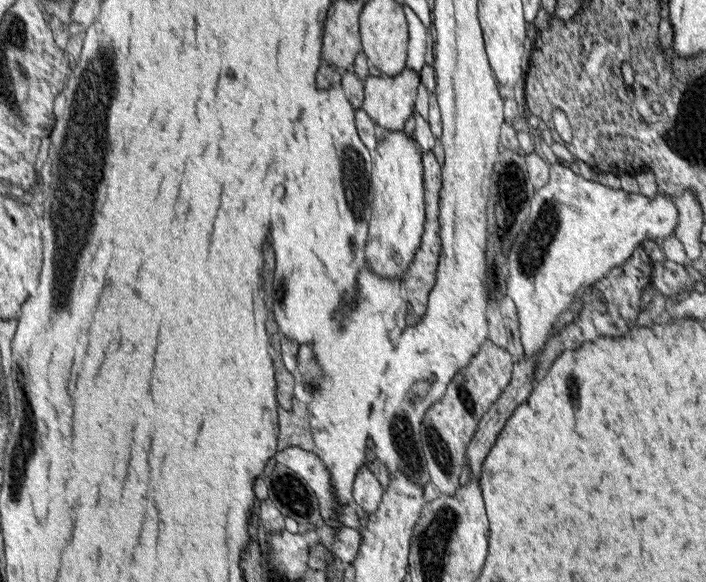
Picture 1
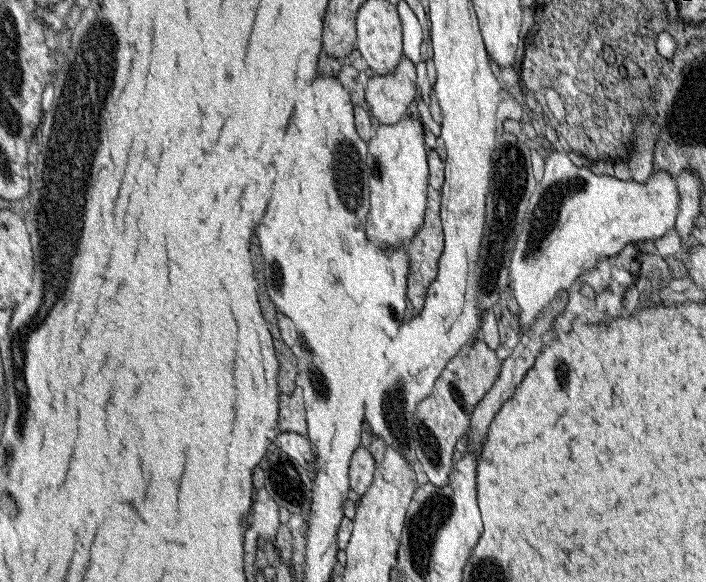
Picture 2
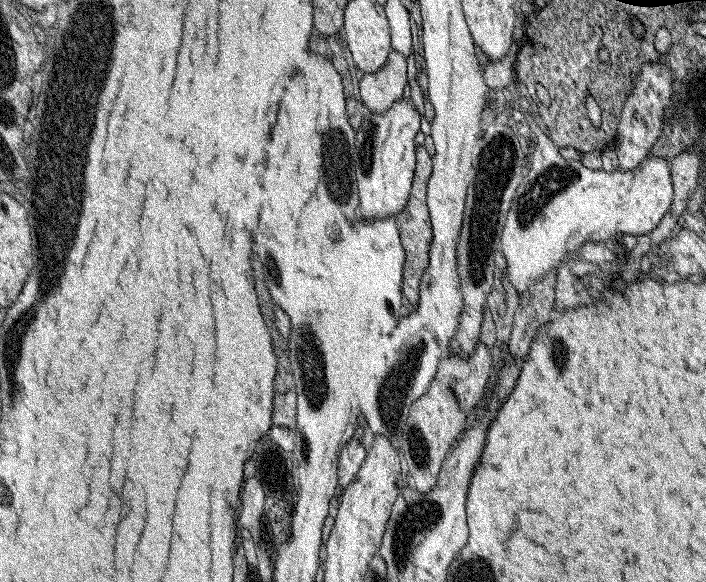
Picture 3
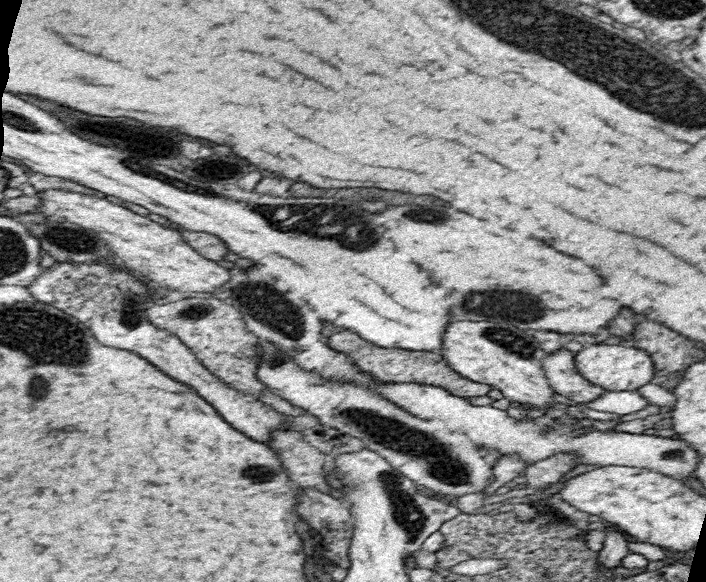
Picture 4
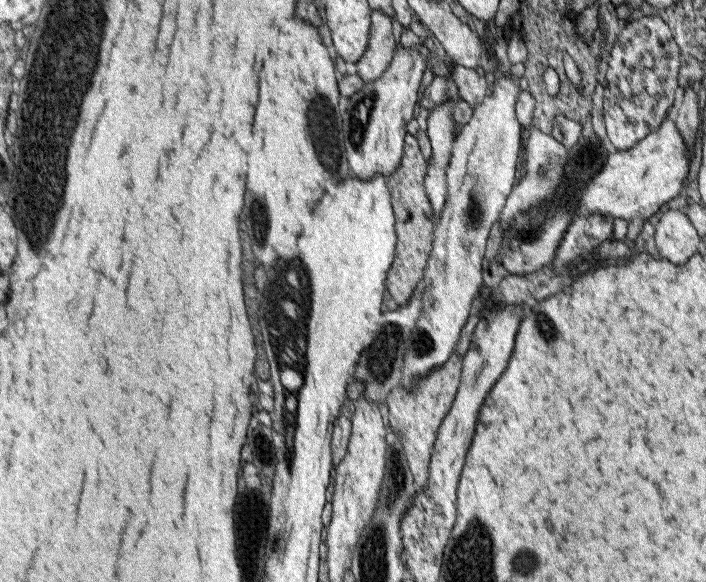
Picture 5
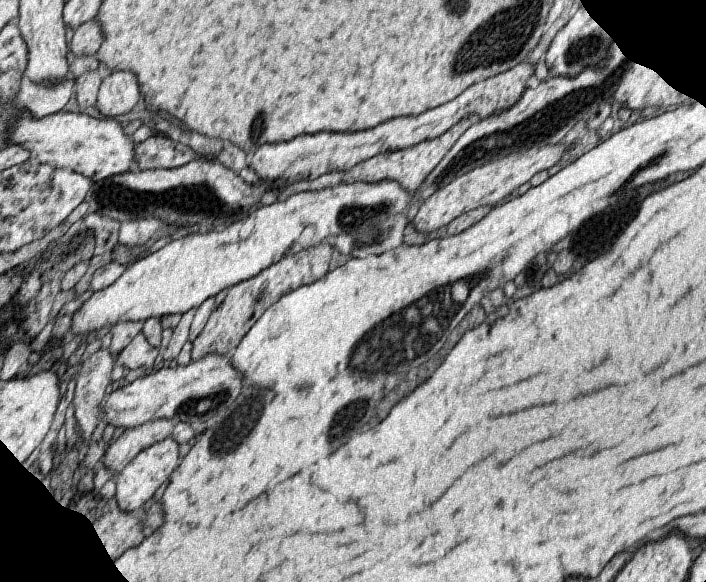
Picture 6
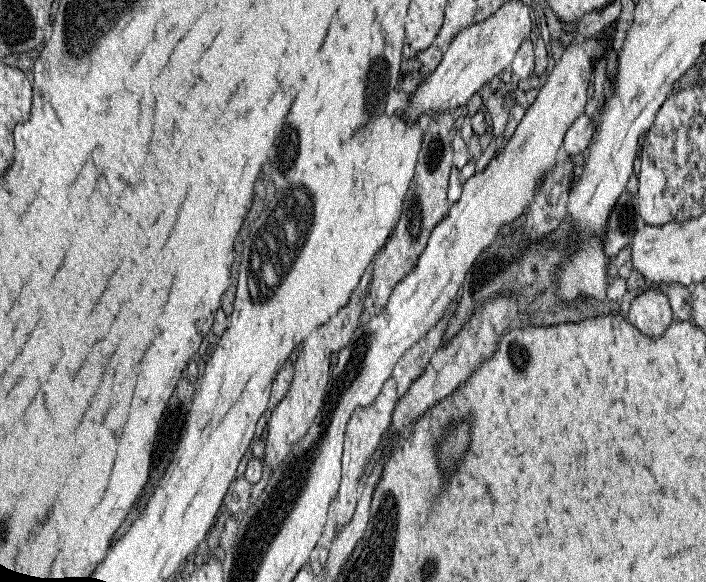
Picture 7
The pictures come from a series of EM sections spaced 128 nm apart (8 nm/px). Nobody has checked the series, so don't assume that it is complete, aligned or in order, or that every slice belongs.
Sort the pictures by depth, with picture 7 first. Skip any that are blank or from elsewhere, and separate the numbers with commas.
7, 6, 5, 4, 3, 2, 1

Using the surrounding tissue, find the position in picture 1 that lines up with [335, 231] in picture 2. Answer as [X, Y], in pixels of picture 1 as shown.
[336, 225]

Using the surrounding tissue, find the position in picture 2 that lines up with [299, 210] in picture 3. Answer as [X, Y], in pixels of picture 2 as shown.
[299, 201]

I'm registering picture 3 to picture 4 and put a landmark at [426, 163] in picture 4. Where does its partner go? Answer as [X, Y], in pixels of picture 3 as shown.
[212, 263]

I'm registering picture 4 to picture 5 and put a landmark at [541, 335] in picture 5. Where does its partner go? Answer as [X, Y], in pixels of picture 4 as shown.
[264, 465]

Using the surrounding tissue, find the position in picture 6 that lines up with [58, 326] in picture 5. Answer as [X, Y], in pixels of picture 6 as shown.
[563, 511]

